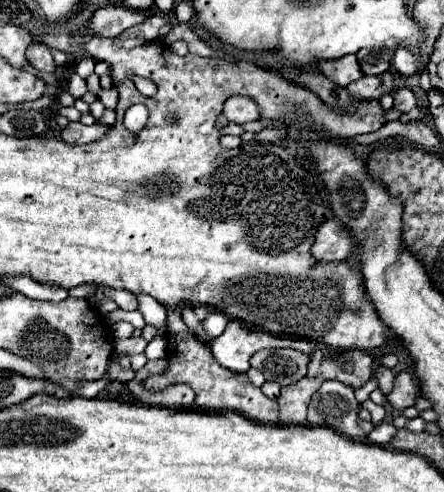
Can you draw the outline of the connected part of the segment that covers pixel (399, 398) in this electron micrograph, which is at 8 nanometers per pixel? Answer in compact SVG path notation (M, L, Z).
M399 372L395 378L395 388L387 396L387 400L393 408L403 410L403 408L413 406L419 394L421 394L421 386L419 386L417 376L413 376L409 372Z

